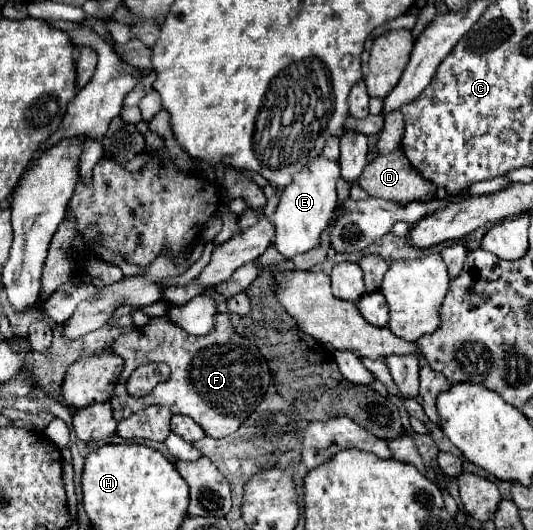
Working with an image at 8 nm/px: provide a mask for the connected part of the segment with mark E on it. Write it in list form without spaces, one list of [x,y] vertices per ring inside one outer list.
[[[315,157],[313,163],[303,167],[303,171],[293,177],[293,183],[285,187],[277,211],[271,215],[271,221],[277,229],[273,245],[285,259],[293,259],[297,253],[305,253],[321,245],[321,233],[329,227],[337,205],[335,183],[341,177],[339,173],[341,169],[337,161]]]

